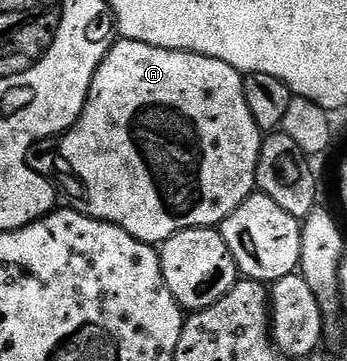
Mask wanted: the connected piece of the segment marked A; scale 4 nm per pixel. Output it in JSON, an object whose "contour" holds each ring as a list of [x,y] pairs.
{"contour":[[[120,37],[113,42],[106,57],[98,65],[90,81],[86,103],[78,121],[70,130],[59,136],[60,167],[54,168],[50,175],[58,184],[59,190],[63,194],[65,191],[76,202],[73,203],[75,210],[83,211],[92,219],[101,219],[118,225],[126,229],[126,233],[130,233],[135,239],[140,239],[144,243],[159,245],[166,242],[172,235],[178,234],[179,231],[185,231],[191,227],[215,228],[223,223],[227,215],[234,213],[234,209],[238,209],[238,205],[242,205],[244,199],[257,190],[256,166],[261,142],[261,129],[254,121],[254,117],[250,117],[250,105],[246,105],[244,75],[241,72],[226,65],[226,61],[218,61],[214,57],[189,51],[162,49],[154,45],[146,45],[142,41],[130,41]]]}

